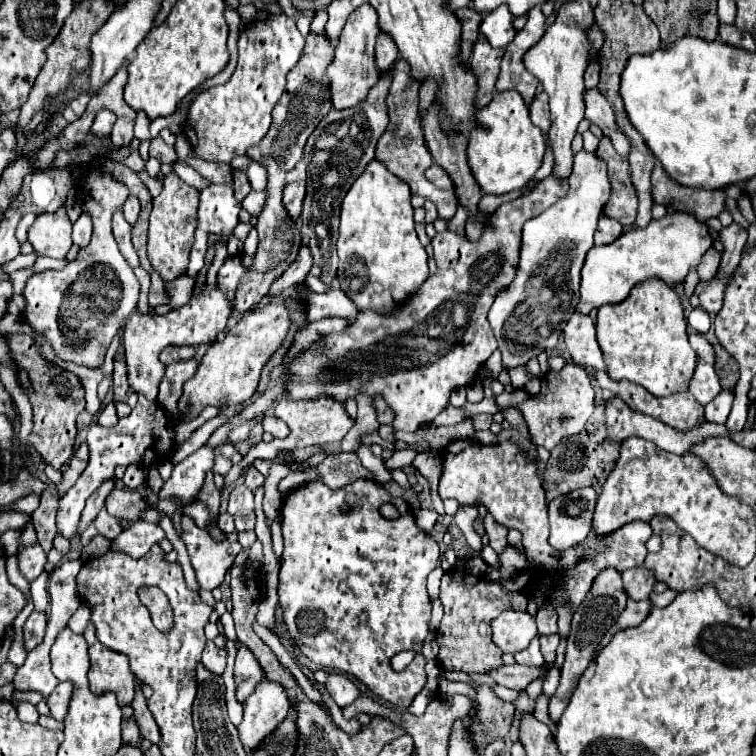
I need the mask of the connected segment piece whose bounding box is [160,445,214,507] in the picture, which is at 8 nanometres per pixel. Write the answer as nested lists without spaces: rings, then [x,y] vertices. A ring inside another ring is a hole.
[[[204,445],[196,453],[188,455],[184,461],[176,463],[172,477],[164,483],[160,491],[160,497],[166,499],[176,495],[182,501],[182,507],[190,505],[196,499],[198,491],[202,489],[206,473],[212,471],[212,467],[214,467],[214,447]]]

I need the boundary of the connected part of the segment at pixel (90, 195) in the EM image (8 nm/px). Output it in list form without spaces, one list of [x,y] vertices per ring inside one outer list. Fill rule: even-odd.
[[[92,169],[80,181],[80,189],[82,213],[90,213],[94,225],[92,241],[88,247],[80,249],[76,259],[64,269],[48,269],[28,281],[24,289],[24,297],[28,301],[24,317],[38,335],[36,345],[46,339],[60,359],[98,369],[104,363],[104,355],[114,335],[136,309],[140,283],[132,267],[120,255],[110,225],[114,211],[124,205],[130,191],[112,173],[100,169]]]

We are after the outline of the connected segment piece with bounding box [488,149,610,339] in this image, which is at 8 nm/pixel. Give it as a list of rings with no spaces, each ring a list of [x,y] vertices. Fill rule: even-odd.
[[[582,149],[574,157],[574,171],[568,185],[570,193],[566,193],[564,199],[556,201],[550,209],[524,225],[516,279],[506,291],[496,295],[488,313],[496,339],[558,339],[570,319],[568,315],[574,313],[580,301],[580,269],[588,249],[594,245],[596,223],[610,197],[606,163],[598,159],[596,153],[586,153]],[[540,265],[542,277],[536,277]],[[532,283],[546,283],[546,301],[536,301]]]

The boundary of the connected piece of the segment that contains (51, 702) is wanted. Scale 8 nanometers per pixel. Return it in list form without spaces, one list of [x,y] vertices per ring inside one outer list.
[[[58,683],[58,687],[54,689],[54,693],[48,697],[48,707],[52,711],[52,717],[56,721],[64,721],[66,713],[68,713],[68,703],[70,703],[70,697],[72,697],[72,683]]]

